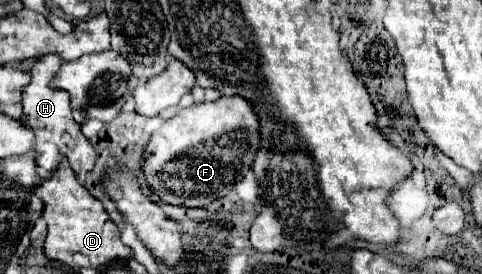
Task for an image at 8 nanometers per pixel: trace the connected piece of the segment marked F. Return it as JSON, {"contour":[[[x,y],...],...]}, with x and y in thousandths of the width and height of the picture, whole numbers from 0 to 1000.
{"contour":[[[459,350],[442,372],[421,372],[413,387],[388,394],[363,431],[355,431],[338,467],[330,467],[305,526],[301,642],[309,679],[334,715],[346,745],[371,752],[429,752],[442,730],[471,715],[488,672],[521,613],[521,584],[541,540],[541,438],[525,380],[504,350]]]}

